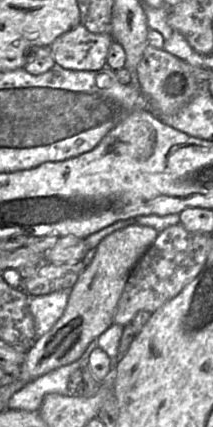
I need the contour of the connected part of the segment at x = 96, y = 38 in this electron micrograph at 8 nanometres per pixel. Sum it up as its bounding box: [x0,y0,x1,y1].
[50,24,113,71]

